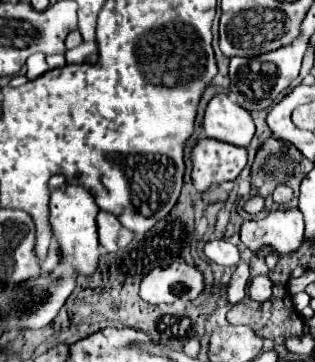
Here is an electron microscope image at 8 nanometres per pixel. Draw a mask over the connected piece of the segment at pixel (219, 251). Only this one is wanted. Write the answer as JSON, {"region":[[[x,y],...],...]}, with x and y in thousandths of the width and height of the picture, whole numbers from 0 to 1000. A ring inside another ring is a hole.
{"region":[[[663,666],[651,677],[644,699],[663,721],[708,732],[708,738],[746,738],[765,715],[759,688],[740,671],[721,671],[721,666]]]}

